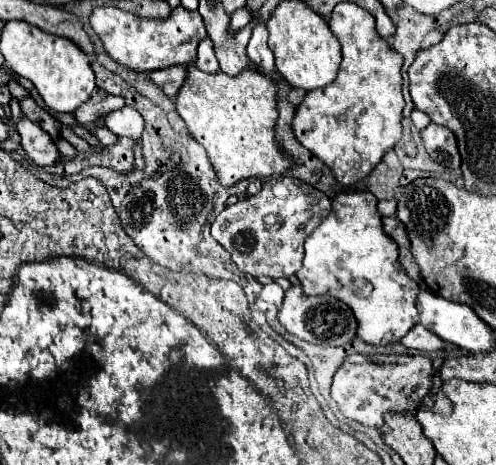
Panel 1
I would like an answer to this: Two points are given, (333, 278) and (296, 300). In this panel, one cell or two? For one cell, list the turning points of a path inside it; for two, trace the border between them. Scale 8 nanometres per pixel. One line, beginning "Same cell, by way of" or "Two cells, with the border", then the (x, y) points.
Two cells, with the border (300, 285), (303, 292), (309, 296), (330, 294), (337, 297), (337, 300), (345, 302), (357, 319), (356, 336)

